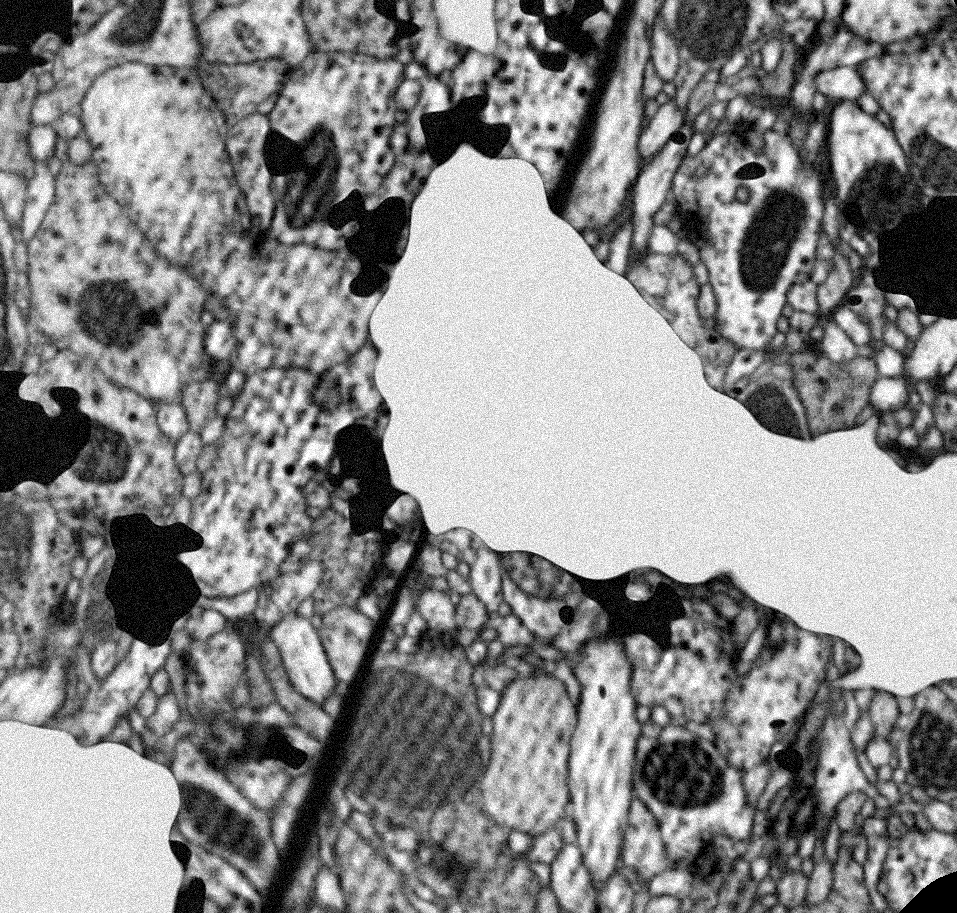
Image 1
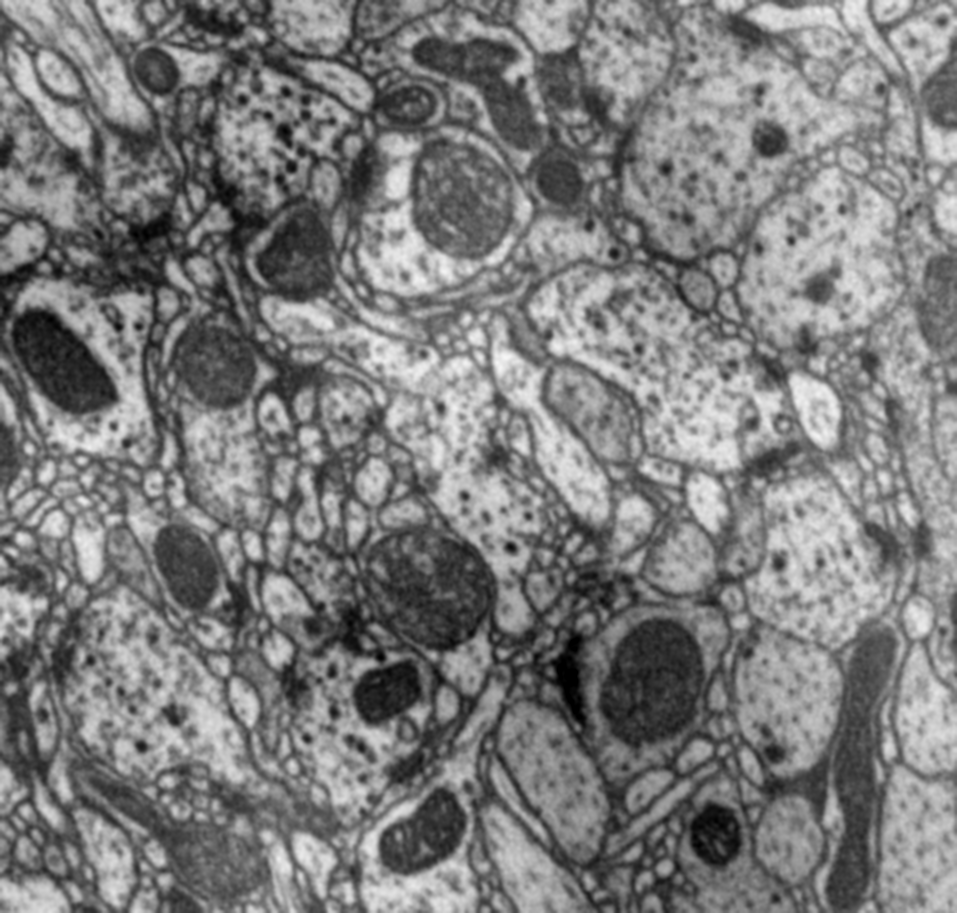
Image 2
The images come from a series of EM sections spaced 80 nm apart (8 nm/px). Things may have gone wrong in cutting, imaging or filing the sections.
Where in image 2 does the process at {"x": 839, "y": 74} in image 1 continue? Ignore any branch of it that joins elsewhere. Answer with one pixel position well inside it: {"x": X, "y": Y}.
{"x": 26, "y": 242}

